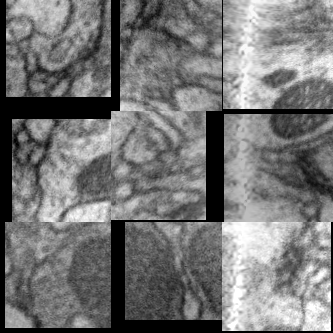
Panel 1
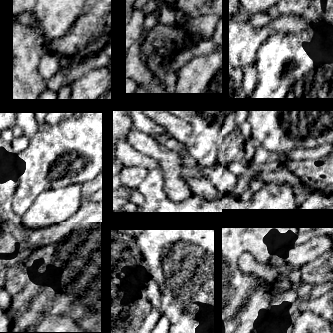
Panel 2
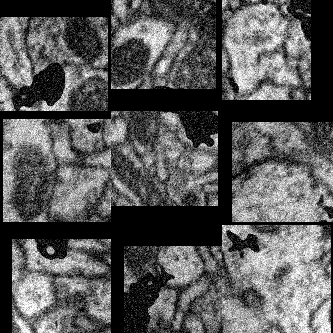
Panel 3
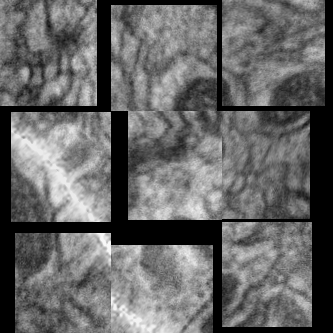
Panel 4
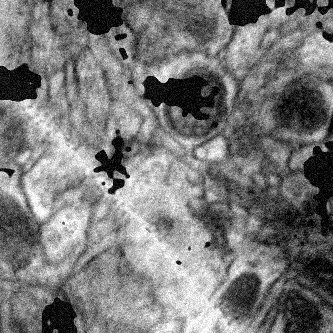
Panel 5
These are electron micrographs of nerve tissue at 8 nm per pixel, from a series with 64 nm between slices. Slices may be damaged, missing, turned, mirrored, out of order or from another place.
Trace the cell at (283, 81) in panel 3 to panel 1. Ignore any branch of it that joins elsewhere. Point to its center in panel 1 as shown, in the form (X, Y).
(77, 168)

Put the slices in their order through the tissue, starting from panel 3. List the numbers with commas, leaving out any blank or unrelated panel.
3, 5, 4, 2, 1

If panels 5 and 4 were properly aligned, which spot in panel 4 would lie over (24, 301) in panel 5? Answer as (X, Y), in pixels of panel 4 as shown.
(29, 311)

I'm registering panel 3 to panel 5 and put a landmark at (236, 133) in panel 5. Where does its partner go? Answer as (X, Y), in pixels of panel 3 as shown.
(134, 117)

